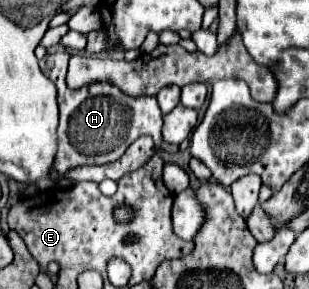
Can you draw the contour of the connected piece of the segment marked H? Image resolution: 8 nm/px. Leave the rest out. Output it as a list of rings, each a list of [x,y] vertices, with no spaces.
[[[53,53],[45,55],[39,61],[41,71],[55,83],[59,95],[59,147],[53,161],[53,169],[57,173],[63,175],[79,165],[105,165],[117,161],[125,153],[125,149],[141,135],[151,135],[155,143],[169,153],[179,151],[179,145],[163,143],[161,139],[163,115],[155,97],[141,95],[133,99],[131,95],[125,95],[119,87],[113,87],[109,83],[91,83],[89,87],[69,89],[65,83],[69,57],[71,53]]]

